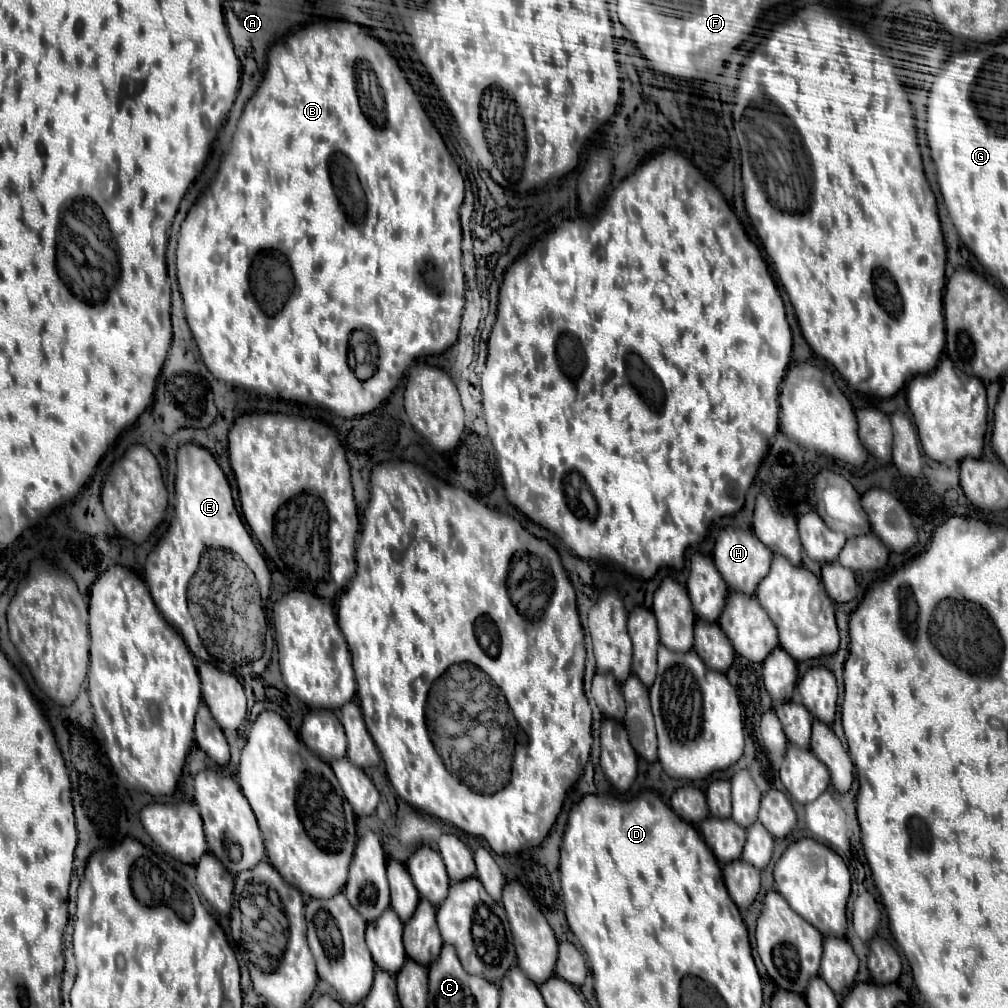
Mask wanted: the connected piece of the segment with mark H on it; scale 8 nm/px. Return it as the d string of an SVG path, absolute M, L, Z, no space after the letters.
M723 528L713 548L715 566L721 572L723 580L727 582L729 590L739 590L745 594L755 594L757 584L769 572L771 558L773 552L769 552L769 548L765 548L765 544L761 544L761 540L757 540L757 536L753 536L751 530L741 530L741 528Z

